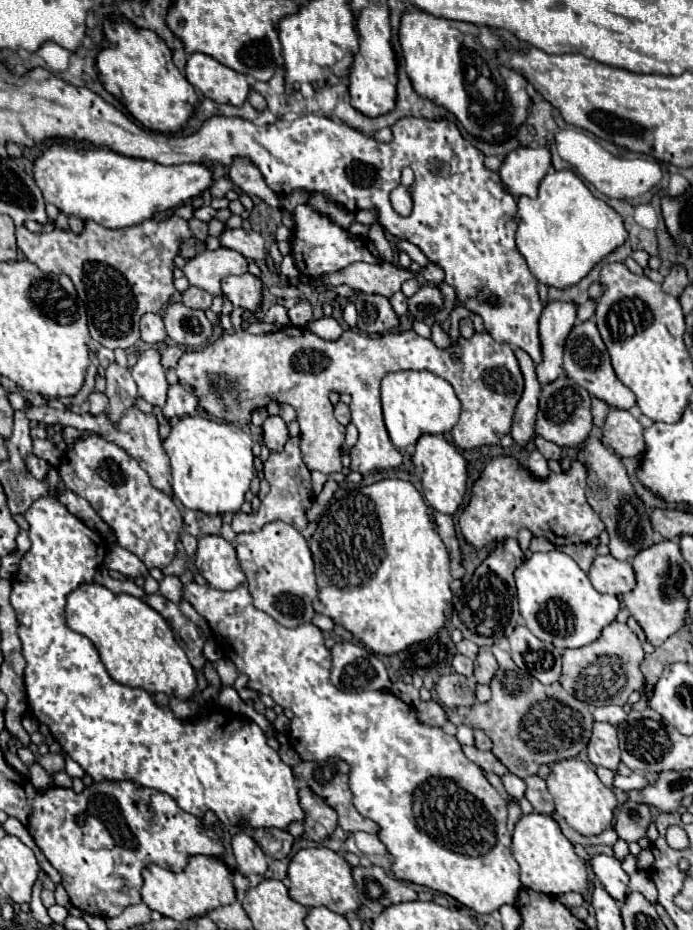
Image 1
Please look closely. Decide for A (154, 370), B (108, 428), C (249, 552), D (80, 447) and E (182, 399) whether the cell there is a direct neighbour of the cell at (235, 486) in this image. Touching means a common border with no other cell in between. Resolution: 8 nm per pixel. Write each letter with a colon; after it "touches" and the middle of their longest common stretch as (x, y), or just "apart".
A: apart
B: touches (169, 465)
C: apart
D: touches (177, 502)
E: touches (189, 415)

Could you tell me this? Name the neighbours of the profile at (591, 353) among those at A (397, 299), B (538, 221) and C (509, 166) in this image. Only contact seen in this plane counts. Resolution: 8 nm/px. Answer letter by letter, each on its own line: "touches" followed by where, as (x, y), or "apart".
A: apart
B: apart
C: apart

